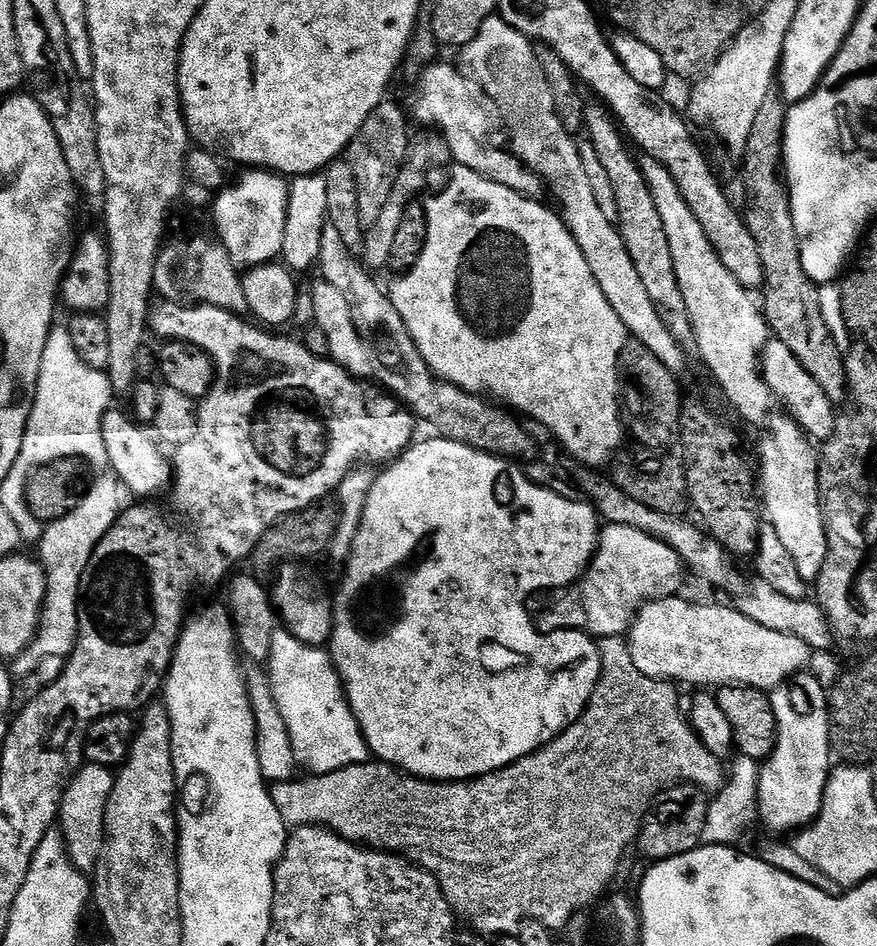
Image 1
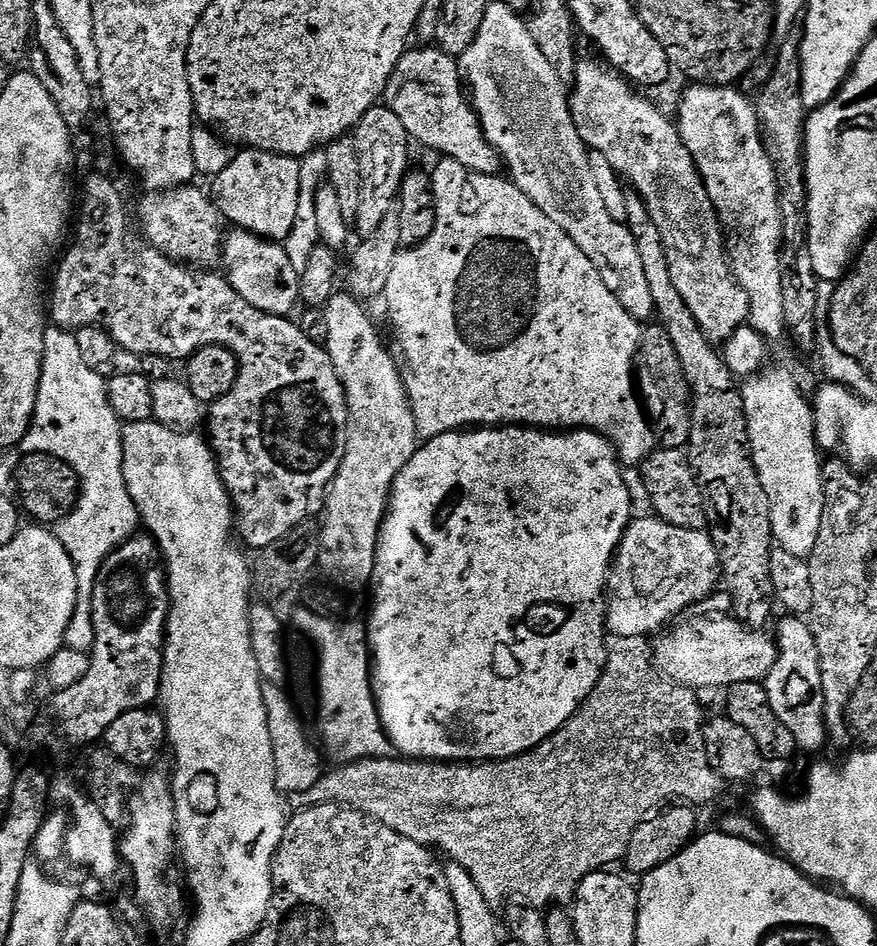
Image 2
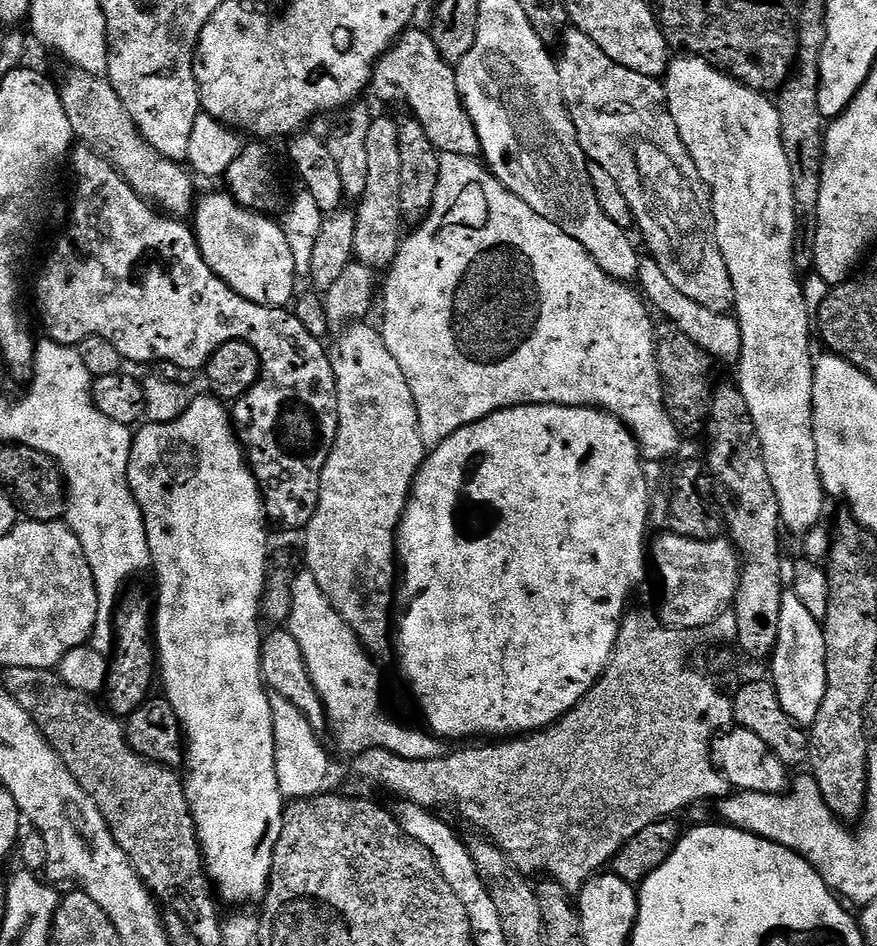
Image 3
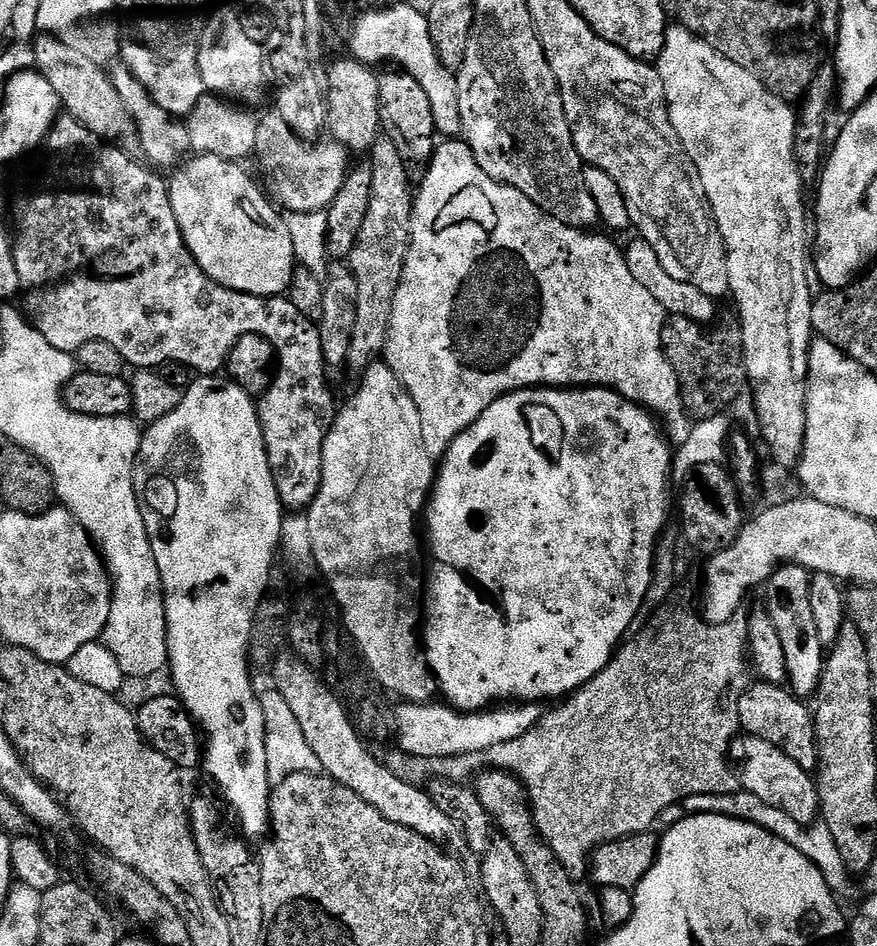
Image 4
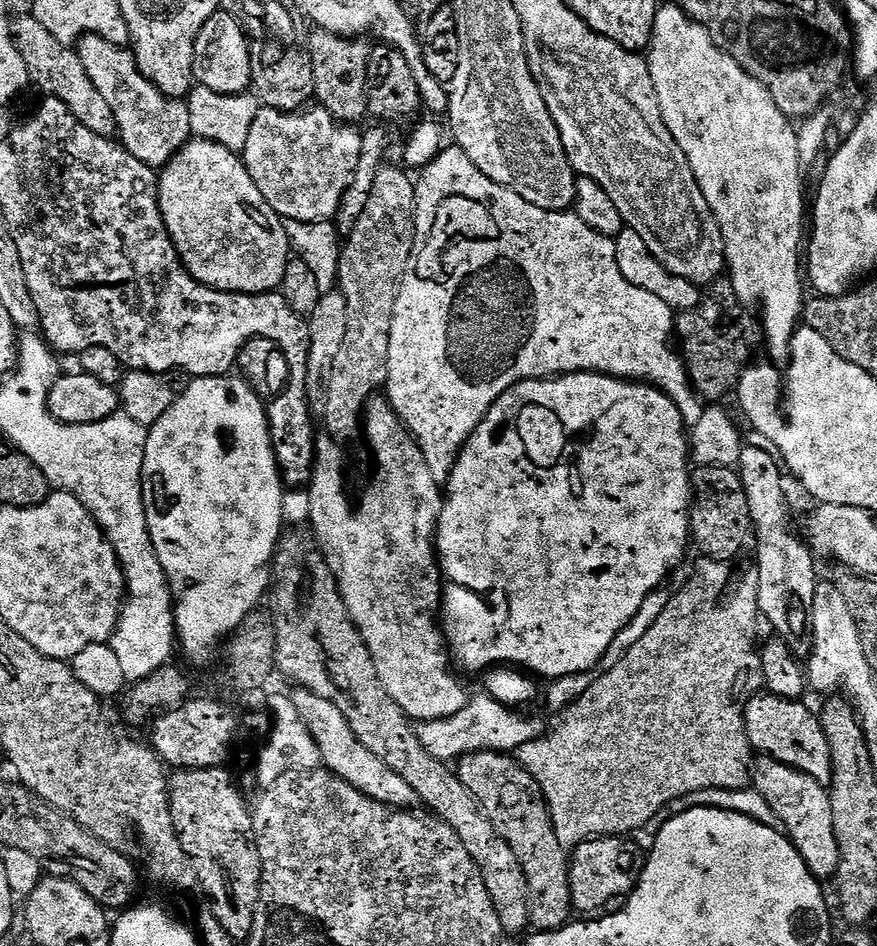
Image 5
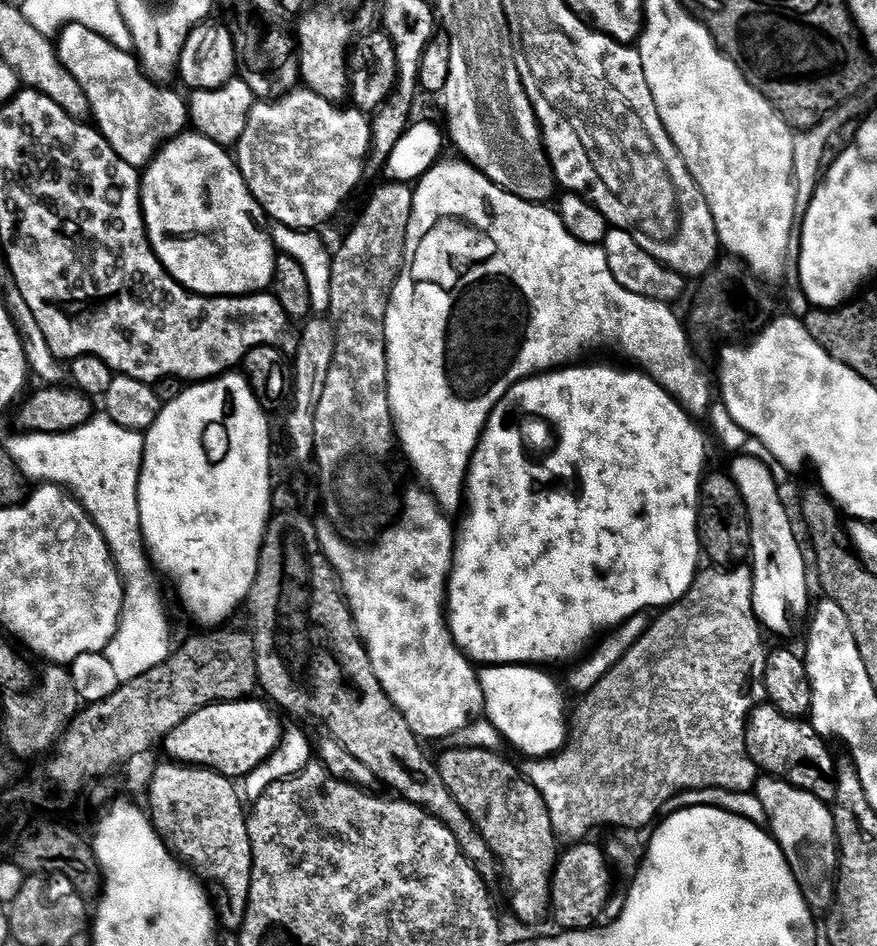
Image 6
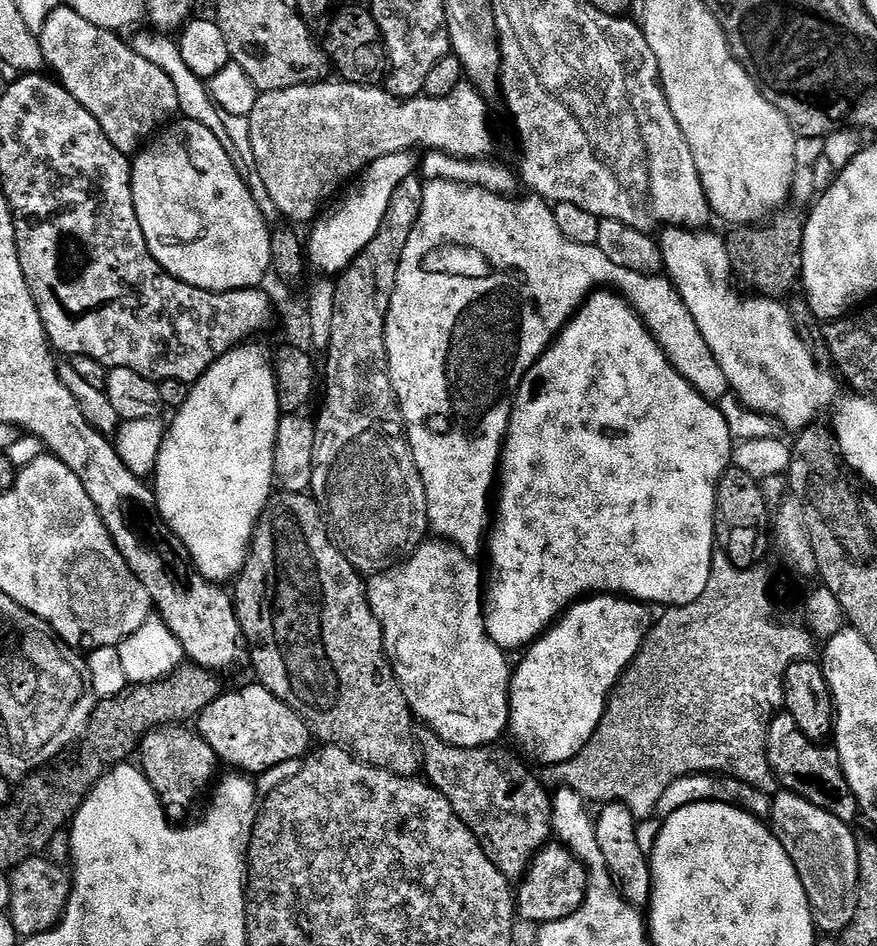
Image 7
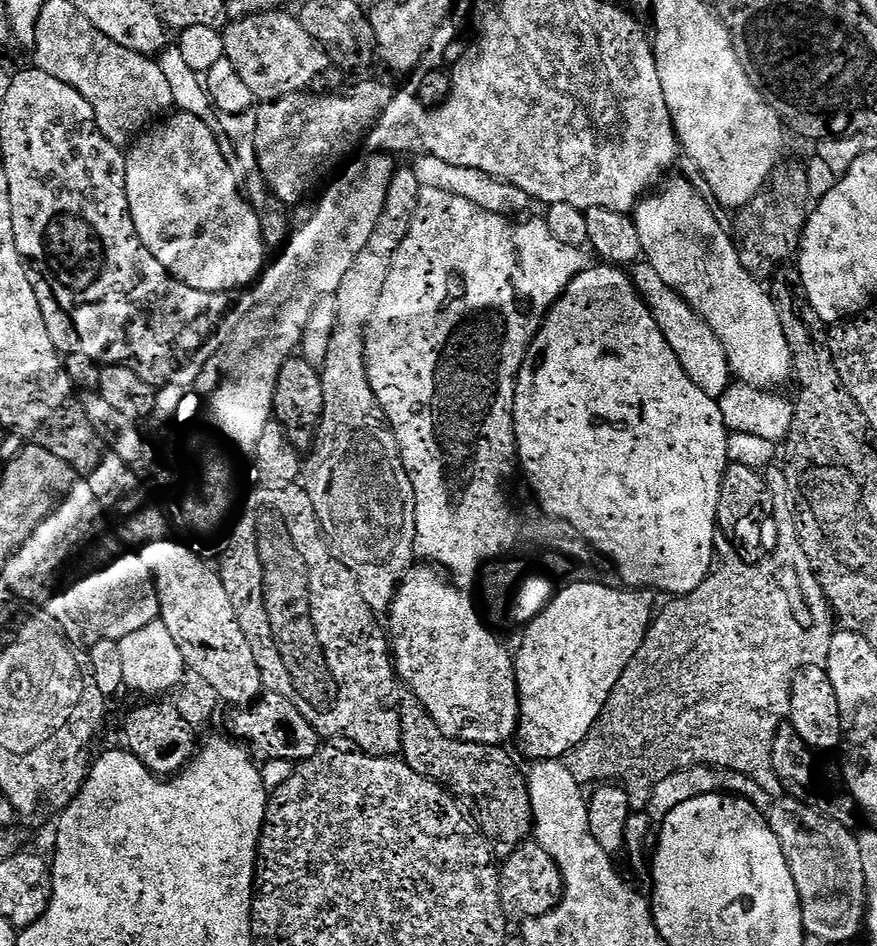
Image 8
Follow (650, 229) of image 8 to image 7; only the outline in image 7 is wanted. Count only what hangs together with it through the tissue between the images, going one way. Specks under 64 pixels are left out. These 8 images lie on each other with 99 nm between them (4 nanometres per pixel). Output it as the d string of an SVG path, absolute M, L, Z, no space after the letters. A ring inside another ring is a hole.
M671 226L665 227L660 234L658 243L664 259L663 271L676 287L686 310L690 310L694 322L698 322L698 330L702 330L702 338L706 338L710 354L714 354L718 366L722 366L722 374L726 374L729 389L745 408L771 416L781 425L808 424L815 418L816 412L830 407L835 402L837 377L831 371L828 373L826 369L816 365L811 350L804 345L803 338L796 333L796 328L792 325L791 314L780 305L783 303L776 298L740 300L738 293L731 292L732 263L723 235L715 236L712 230L689 230Z

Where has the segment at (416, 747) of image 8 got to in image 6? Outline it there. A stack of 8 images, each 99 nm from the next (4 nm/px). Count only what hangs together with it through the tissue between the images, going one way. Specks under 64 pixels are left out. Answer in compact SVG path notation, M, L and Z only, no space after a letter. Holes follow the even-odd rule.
M448 748L438 756L438 763L444 785L496 851L512 887L513 910L524 920L547 917L552 907L552 872L558 859L557 821L539 787L520 773L514 761L488 748Z

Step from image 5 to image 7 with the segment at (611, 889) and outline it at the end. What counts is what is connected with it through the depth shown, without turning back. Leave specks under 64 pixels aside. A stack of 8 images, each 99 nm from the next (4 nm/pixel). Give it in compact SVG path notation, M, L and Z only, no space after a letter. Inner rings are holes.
M549 842L536 853L535 858L528 865L528 870L524 873L524 879L519 881L518 891L515 893L514 899L519 915L521 917L525 916L528 920L533 920L533 925L539 926L561 920L577 912L583 906L587 893L588 870L584 867L584 863L565 845L559 842Z

